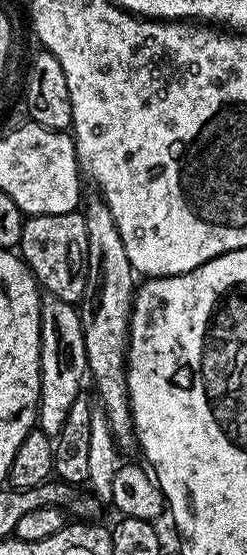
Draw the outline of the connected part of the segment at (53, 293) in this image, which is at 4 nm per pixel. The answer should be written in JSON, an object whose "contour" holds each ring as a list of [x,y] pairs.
{"contour":[[[73,210],[60,215],[33,215],[24,218],[17,251],[34,275],[35,282],[50,298],[73,304],[78,304],[82,300],[87,280],[87,254],[89,253],[89,237],[85,237],[85,217],[82,213]]]}

